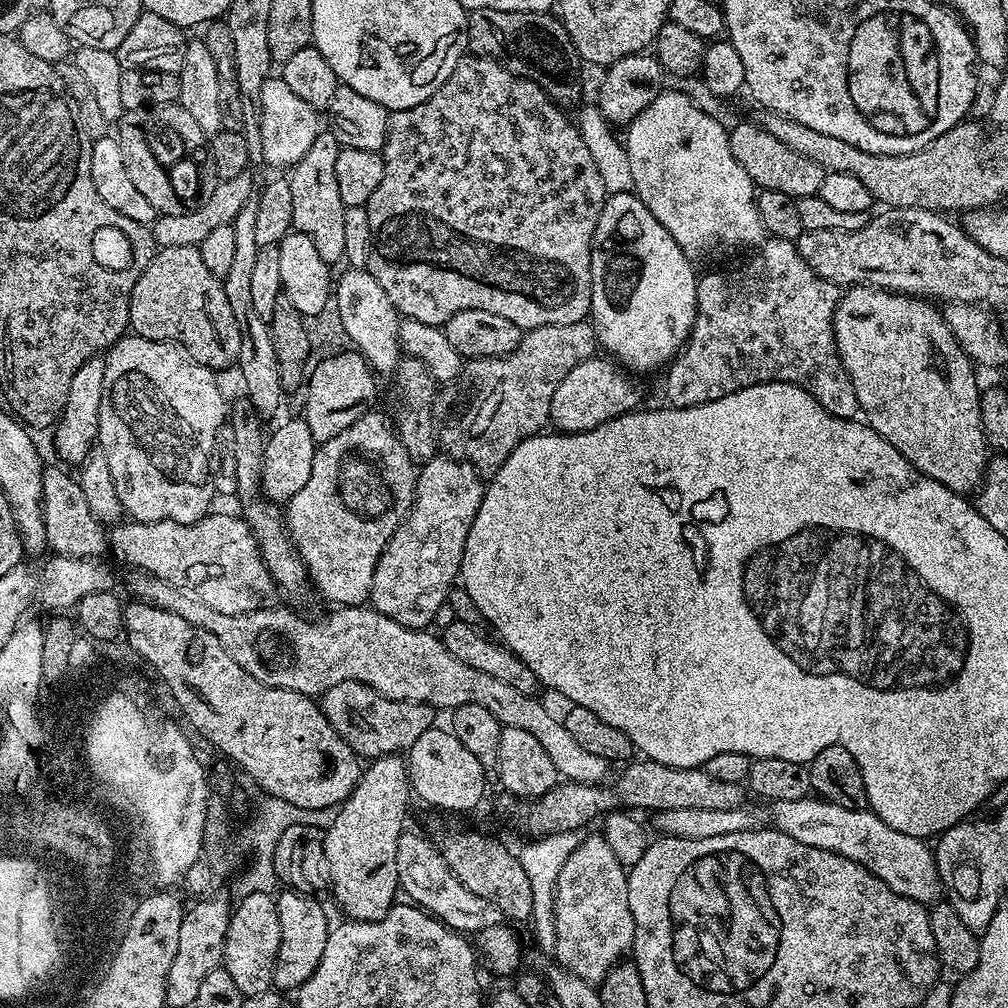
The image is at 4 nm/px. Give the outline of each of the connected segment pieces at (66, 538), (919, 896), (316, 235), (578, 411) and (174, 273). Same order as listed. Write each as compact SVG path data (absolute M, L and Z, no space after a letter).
M45 467L42 478L44 495L44 521L48 548L62 556L103 557L106 552L106 528L90 514L86 498L82 495L82 486L75 475L72 476L63 467Z
M809 794L802 798L794 798L794 802L771 801L766 808L766 816L771 827L782 834L790 834L794 842L802 842L805 846L818 846L818 850L830 850L839 856L850 858L850 862L858 862L870 874L874 874L894 894L910 898L914 902L928 906L939 901L942 896L942 885L940 875L936 869L936 858L931 847L928 848L919 836L901 834L899 830L893 830L882 822L882 818L875 816L871 810L846 810L846 806L834 806L834 802L821 800L815 795Z
M330 130L317 132L310 150L302 154L302 158L297 164L292 165L286 176L290 182L290 195L294 209L293 229L306 234L306 238L314 242L314 247L318 250L322 262L330 266L341 263L346 250L344 224L342 223L345 207L342 194L338 194L338 178L334 175L334 165L338 163L341 147L342 145L336 141L335 134Z
M600 354L591 356L586 362L578 362L578 366L558 382L554 398L550 398L551 427L561 432L585 432L618 418L623 412L639 409L640 388L636 380L637 377L625 371L615 359Z
M194 244L170 246L157 251L150 266L146 266L138 282L134 282L134 294L130 294L128 326L137 336L147 340L171 342L183 348L199 364L213 370L228 368L231 364L233 367L240 359L242 338L238 322L234 318L234 310L230 310L230 302L226 302L226 290L221 277L210 274L210 270L202 263L199 247Z

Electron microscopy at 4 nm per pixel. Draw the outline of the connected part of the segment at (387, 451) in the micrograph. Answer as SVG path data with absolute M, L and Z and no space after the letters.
M379 410L366 413L354 422L354 426L346 426L342 434L317 447L310 482L286 502L286 523L298 554L308 567L311 587L316 587L326 599L333 600L333 605L354 608L369 603L378 558L400 523L412 511L417 471L417 465L408 457L394 431L393 421L389 417L387 420Z

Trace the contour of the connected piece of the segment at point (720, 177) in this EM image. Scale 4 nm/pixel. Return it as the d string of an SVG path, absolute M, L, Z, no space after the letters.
M665 90L627 125L628 137L623 137L629 154L633 189L646 210L670 230L670 238L682 246L682 254L693 262L708 260L715 252L740 248L743 244L756 246L766 233L756 209L757 189L751 178L738 166L738 158L730 154L729 129L723 128L708 112L703 112L684 92Z

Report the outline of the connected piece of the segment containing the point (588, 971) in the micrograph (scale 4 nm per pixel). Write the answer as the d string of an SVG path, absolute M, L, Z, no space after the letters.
M603 835L588 836L562 862L556 889L552 895L552 913L556 931L555 963L570 974L578 974L590 985L599 985L616 964L631 953L634 942L634 918L630 914L627 887L622 883L618 858L606 846Z

